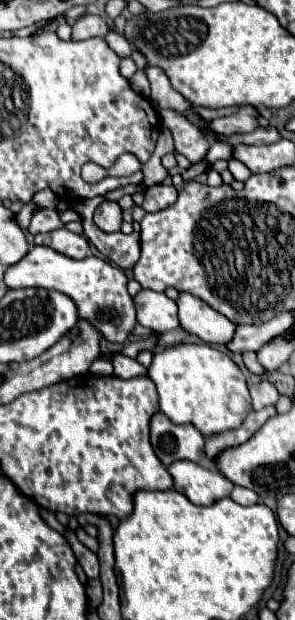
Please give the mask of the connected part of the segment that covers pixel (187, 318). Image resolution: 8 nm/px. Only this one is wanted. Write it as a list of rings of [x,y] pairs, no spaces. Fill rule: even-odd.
[[[181,292],[177,306],[181,328],[189,334],[199,336],[207,344],[229,344],[233,340],[237,326],[197,296]]]

